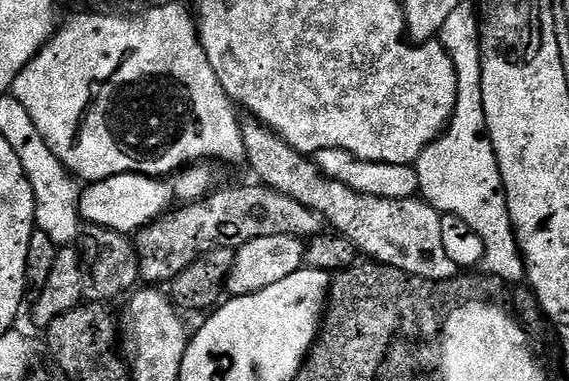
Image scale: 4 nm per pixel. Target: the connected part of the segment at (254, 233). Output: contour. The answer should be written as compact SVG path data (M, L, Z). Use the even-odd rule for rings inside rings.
M233 185L230 189L214 188L199 201L174 208L138 229L135 234L139 277L145 283L172 283L195 259L216 249L232 249L251 243L251 239L267 239L267 235L291 235L308 239L322 232L321 216L289 195L266 185Z

